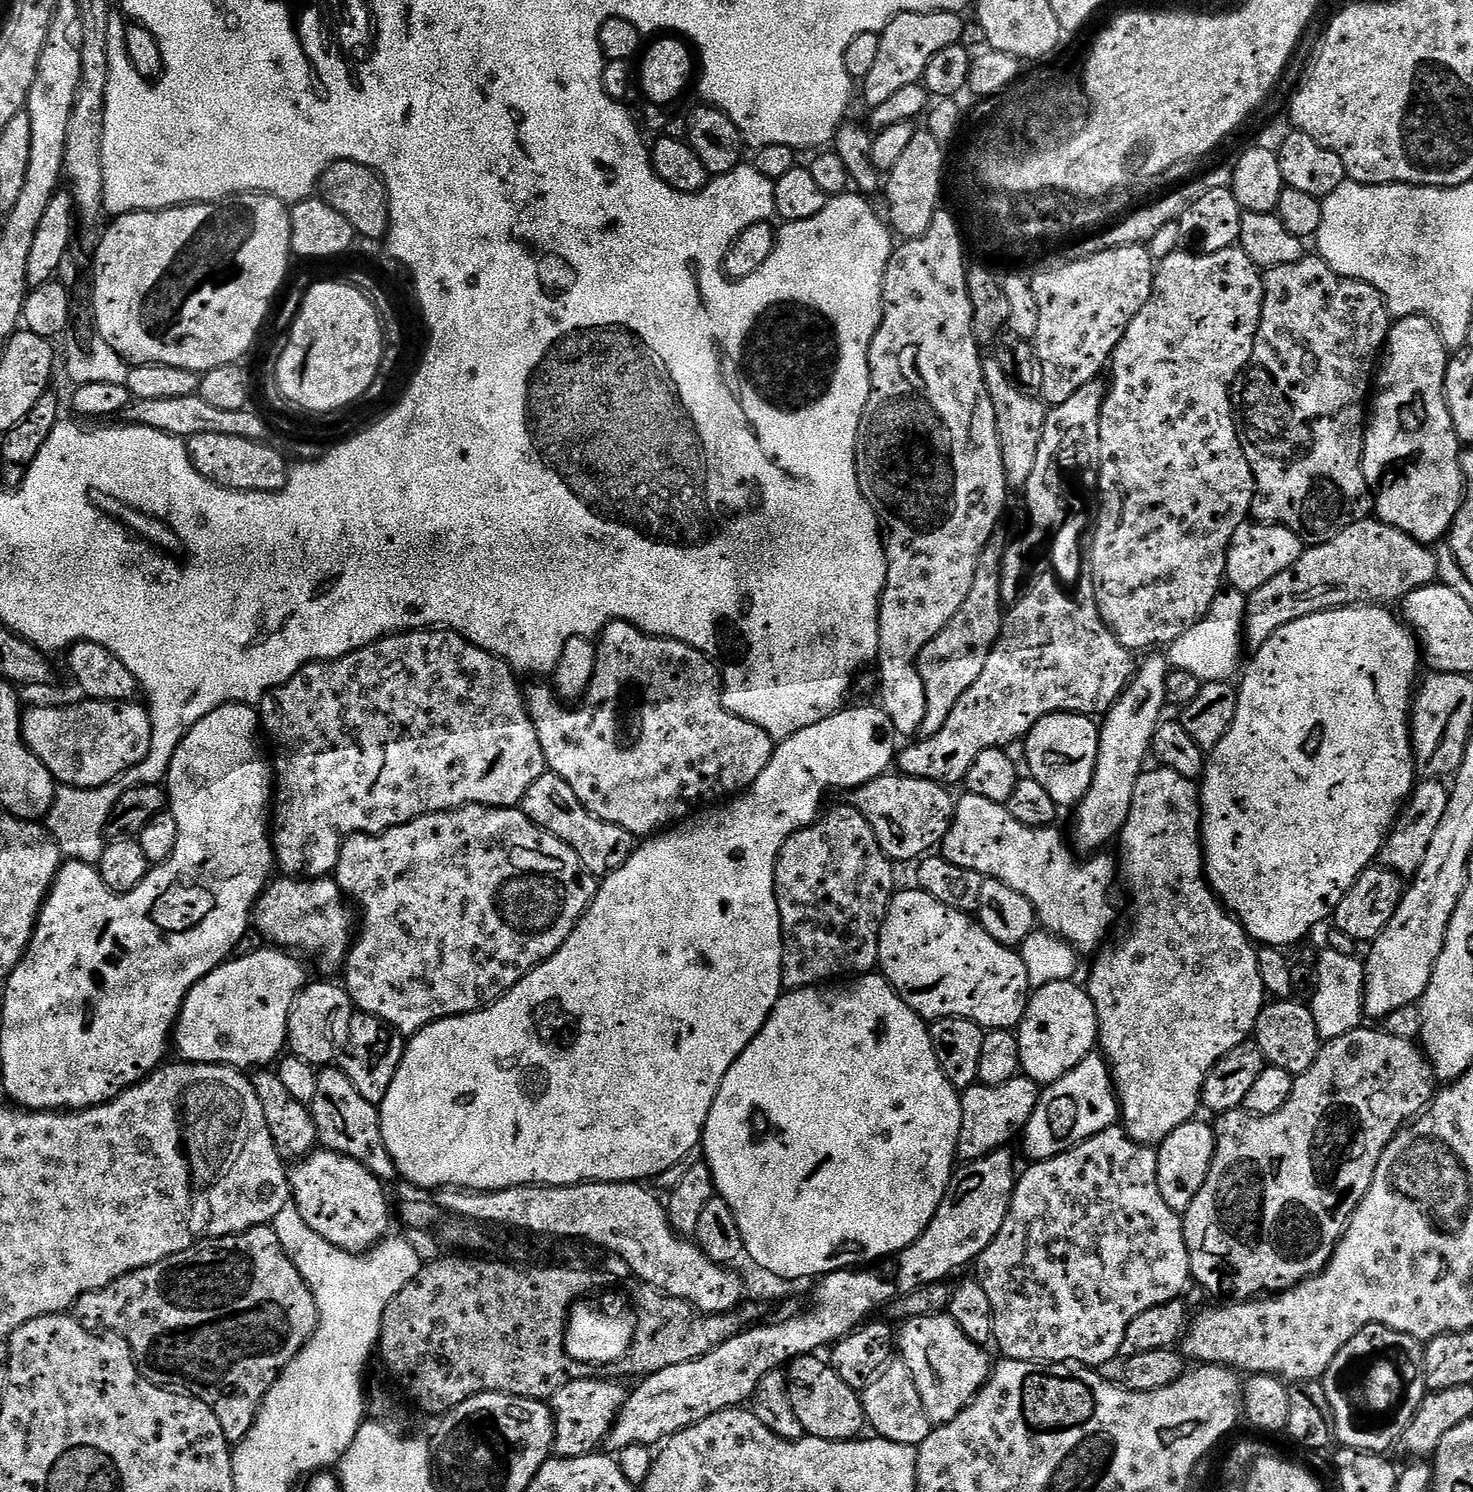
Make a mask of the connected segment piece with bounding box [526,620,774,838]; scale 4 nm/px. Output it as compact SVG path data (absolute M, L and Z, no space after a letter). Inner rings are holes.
M611 620L606 625L598 636L598 651L600 661L596 667L596 677L588 687L586 695L575 706L569 706L557 699L553 689L549 685L547 688L544 682L536 682L532 689L527 689L526 703L532 713L532 721L536 723L539 741L542 742L545 765L553 774L561 776L566 786L570 786L570 790L578 794L582 806L586 806L586 810L593 812L600 820L610 822L614 826L622 826L622 830L631 832L637 838L647 838L683 821L713 802L723 801L747 790L758 778L758 774L766 770L774 747L772 736L766 734L766 730L762 730L754 722L738 718L724 705L722 672L712 657L705 656L703 652L684 644L681 640L669 640L667 636L649 636L628 620Z

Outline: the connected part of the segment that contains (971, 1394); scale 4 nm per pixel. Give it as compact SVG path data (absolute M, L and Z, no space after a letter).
M947 1314L919 1316L903 1321L901 1328L904 1329L898 1332L898 1356L910 1366L910 1374L914 1374L914 1386L922 1394L922 1406L926 1406L930 1422L935 1426L958 1418L992 1375L994 1360Z

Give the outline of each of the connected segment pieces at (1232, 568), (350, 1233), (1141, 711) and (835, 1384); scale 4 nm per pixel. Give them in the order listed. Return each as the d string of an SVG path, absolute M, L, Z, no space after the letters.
M1246 522L1238 526L1238 530L1234 530L1234 538L1230 538L1226 562L1227 583L1237 592L1250 594L1266 586L1270 578L1278 578L1282 570L1294 566L1294 562L1298 562L1298 558L1304 553L1305 547L1301 536L1282 524Z
M313 1150L291 1165L288 1182L291 1199L298 1206L302 1218L306 1218L306 1226L310 1226L314 1234L326 1238L326 1242L347 1252L363 1254L369 1252L375 1244L379 1244L389 1235L388 1196L384 1193L385 1185L373 1172L366 1170L362 1162L337 1152Z
M1148 654L1144 658L1144 665L1135 669L1124 693L1117 698L1116 705L1108 709L1103 717L1104 724L1102 720L1099 725L1100 750L1096 773L1090 790L1075 805L1076 825L1072 828L1072 836L1070 832L1071 843L1077 849L1080 847L1084 854L1099 853L1103 844L1111 840L1113 843L1119 837L1134 802L1134 786L1141 772L1145 771L1144 759L1149 759L1156 727L1165 715L1164 708L1168 704L1166 682L1170 671L1167 655Z
M816 1354L797 1356L795 1360L787 1365L786 1375L788 1380L788 1392L793 1403L793 1410L798 1420L809 1436L817 1436L823 1440L854 1440L861 1435L860 1432L866 1428L864 1418L864 1402L861 1393L855 1388L846 1386L842 1378L827 1359L819 1360L821 1357Z

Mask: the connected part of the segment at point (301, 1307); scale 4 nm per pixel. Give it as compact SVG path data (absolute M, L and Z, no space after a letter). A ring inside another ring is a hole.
M270 1226L247 1228L245 1232L234 1236L219 1236L216 1240L201 1240L190 1250L182 1250L178 1254L167 1256L162 1262L154 1262L154 1266L122 1274L122 1278L110 1282L110 1286L102 1286L102 1290L90 1290L82 1294L82 1298L73 1302L70 1314L83 1328L89 1328L92 1332L121 1336L130 1346L132 1356L140 1367L140 1375L144 1379L160 1384L163 1388L183 1390L188 1395L196 1396L202 1402L206 1402L206 1406L214 1410L214 1418L218 1418L228 1443L233 1446L239 1444L242 1438L246 1438L246 1434L250 1434L250 1426L254 1426L256 1415L260 1412L266 1394L284 1372L287 1364L304 1348L305 1342L314 1334L316 1324L320 1321L314 1294L306 1286L302 1274L298 1274L282 1242L278 1242L278 1234L274 1234ZM171 1332L180 1332L180 1340L164 1340Z

